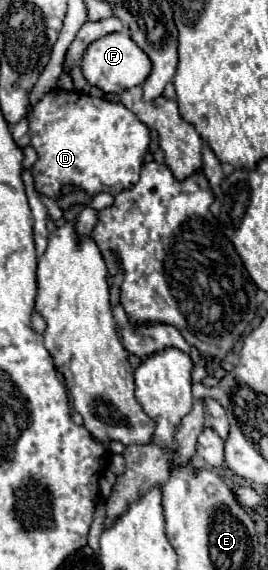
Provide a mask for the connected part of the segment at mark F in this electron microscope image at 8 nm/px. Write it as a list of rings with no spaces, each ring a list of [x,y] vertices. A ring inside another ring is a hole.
[[[114,32],[114,34],[106,34],[106,36],[94,40],[86,48],[86,52],[80,60],[80,70],[92,86],[96,86],[104,92],[122,92],[124,88],[140,86],[148,78],[152,64],[148,60],[148,56],[144,56],[144,52],[140,52],[140,48],[136,44],[132,44],[132,38],[128,38],[122,32]]]

